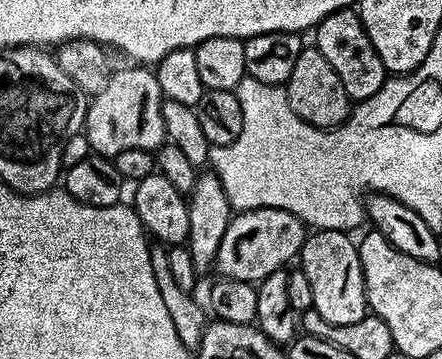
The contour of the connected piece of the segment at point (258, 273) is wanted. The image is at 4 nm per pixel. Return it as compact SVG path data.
M259 207L253 211L241 211L233 214L230 225L226 229L226 237L222 237L222 245L218 245L218 257L214 267L221 276L256 285L260 280L270 277L270 273L283 271L288 262L299 256L306 238L306 224L294 213L277 207Z

